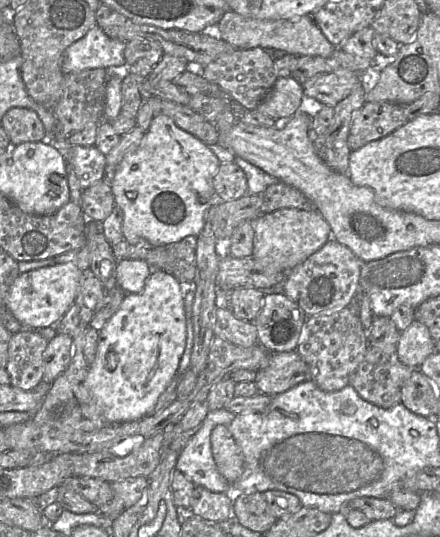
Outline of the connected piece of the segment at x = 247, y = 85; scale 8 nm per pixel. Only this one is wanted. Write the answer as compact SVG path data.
M261 47L235 49L219 56L201 68L201 75L210 83L216 84L224 96L241 105L246 110L255 109L271 91L278 77L274 70L271 52Z

